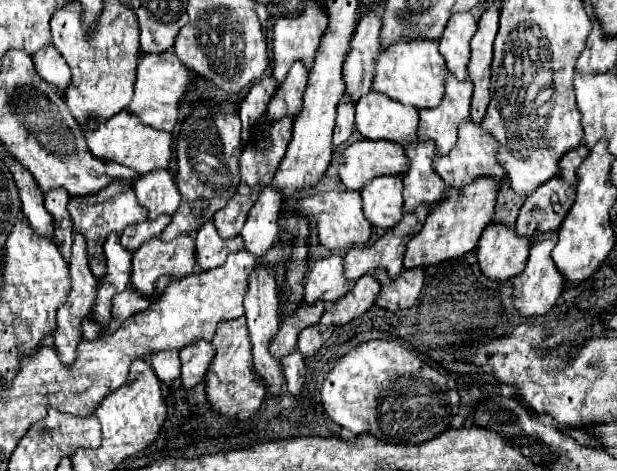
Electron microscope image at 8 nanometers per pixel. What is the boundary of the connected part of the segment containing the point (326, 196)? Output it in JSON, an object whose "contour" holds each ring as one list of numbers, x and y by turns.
{"contour":[[329,190,329,192,315,192,311,196,297,200,299,210,315,220,319,242,329,250,343,250,353,244,363,244,371,236,371,224,363,216,361,208,361,194,357,190]]}

